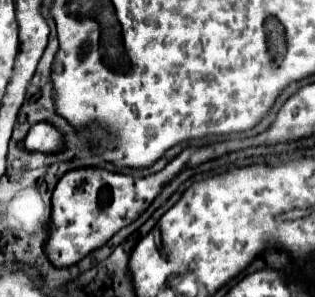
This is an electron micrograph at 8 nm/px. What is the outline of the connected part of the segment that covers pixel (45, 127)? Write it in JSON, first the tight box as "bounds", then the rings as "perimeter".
{"bounds":[25,121,65,153],"perimeter":[[[47,121],[35,123],[25,139],[27,149],[41,151],[41,153],[59,153],[63,149],[63,145],[65,145],[63,133]]]}

